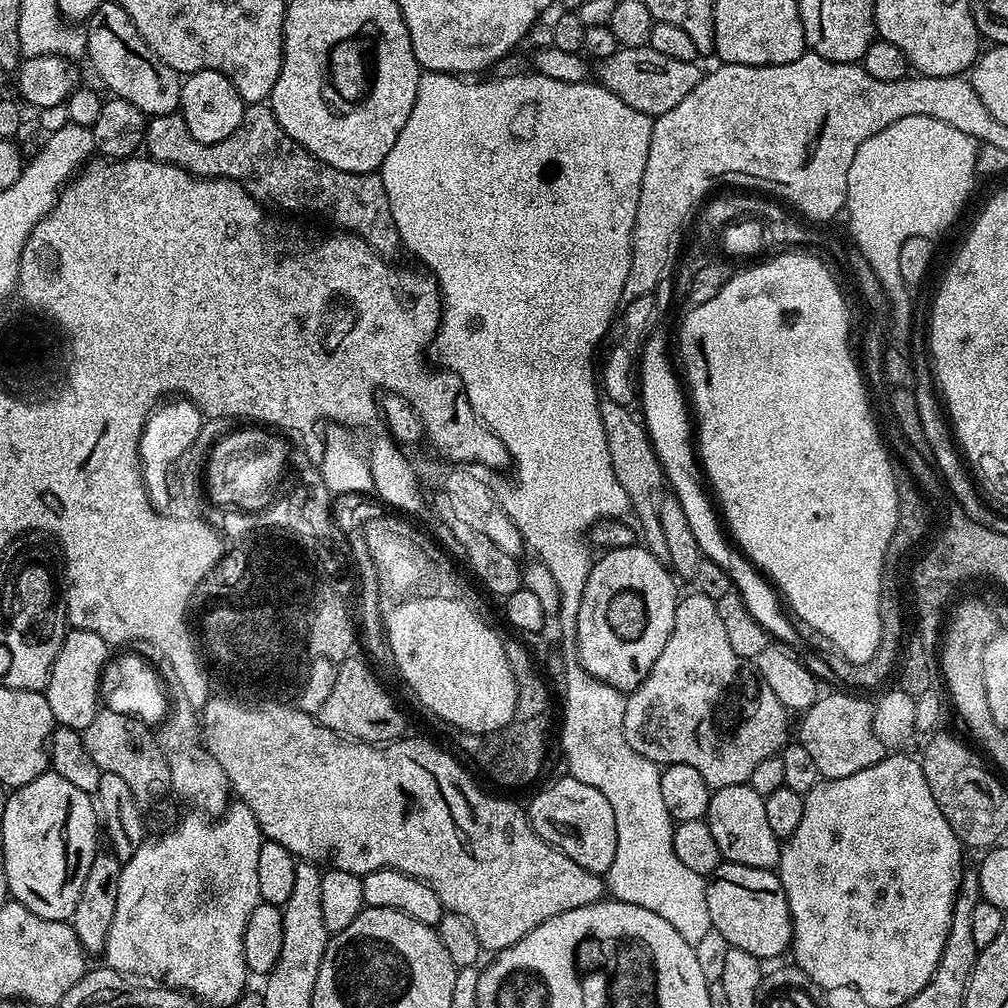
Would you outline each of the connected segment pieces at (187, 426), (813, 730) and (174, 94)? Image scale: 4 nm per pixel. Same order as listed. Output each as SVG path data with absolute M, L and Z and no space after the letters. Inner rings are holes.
M172 398L157 405L148 416L139 438L139 458L144 486L153 508L157 510L167 509L172 495L172 486L168 484L170 470L172 474L178 459L187 452L190 444L196 440L203 421L203 413L198 411L191 400L183 398Z
M832 692L829 696L821 695L799 717L800 736L798 742L806 746L814 766L818 766L821 777L826 780L846 778L866 770L884 759L886 750L874 734L873 705L860 696L847 696L844 692Z
M105 2L94 10L94 14L86 21L88 46L86 60L92 63L96 76L109 88L111 95L118 100L130 102L130 106L138 106L145 117L161 116L177 111L180 106L181 73L175 72L138 34L134 22L130 22L130 14L122 10L115 2Z

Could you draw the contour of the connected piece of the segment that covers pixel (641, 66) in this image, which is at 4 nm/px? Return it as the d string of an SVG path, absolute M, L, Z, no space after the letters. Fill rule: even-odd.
M621 46L610 58L599 61L600 76L598 82L606 90L610 90L626 106L634 106L642 114L653 118L666 114L666 110L674 110L694 86L698 86L702 68L696 62L677 62L675 58L666 58L666 54L658 54L658 50L650 47L626 48Z

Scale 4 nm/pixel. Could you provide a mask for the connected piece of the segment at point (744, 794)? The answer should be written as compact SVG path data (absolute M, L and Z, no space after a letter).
M749 784L715 789L706 809L706 822L710 826L710 834L714 834L714 842L718 842L721 857L727 863L769 870L779 865L781 837L776 836L774 830L770 830L764 797Z

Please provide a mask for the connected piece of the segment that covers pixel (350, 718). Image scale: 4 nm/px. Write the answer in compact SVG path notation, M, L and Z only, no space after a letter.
M345 658L339 661L334 678L334 687L326 697L318 713L322 726L346 736L349 740L360 740L363 744L386 744L405 735L404 716L392 696L380 685L380 680L360 660Z

